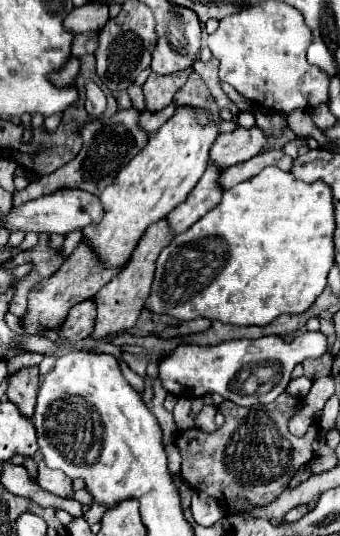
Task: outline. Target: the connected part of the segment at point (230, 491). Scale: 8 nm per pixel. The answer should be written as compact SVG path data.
M281 394L273 404L257 404L251 408L223 400L217 410L225 416L225 424L221 428L211 434L199 428L181 430L175 438L183 456L183 480L195 490L217 500L225 500L227 508L231 508L235 496L247 498L247 502L255 506L273 502L287 488L293 474L313 458L311 442L317 434L317 426L311 426L301 438L287 430L289 418L299 410L299 404L287 394Z

